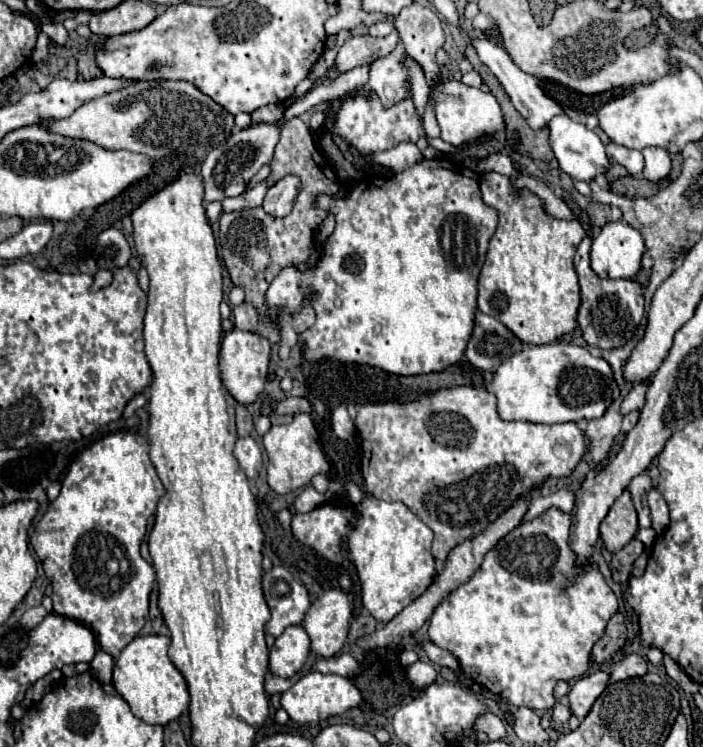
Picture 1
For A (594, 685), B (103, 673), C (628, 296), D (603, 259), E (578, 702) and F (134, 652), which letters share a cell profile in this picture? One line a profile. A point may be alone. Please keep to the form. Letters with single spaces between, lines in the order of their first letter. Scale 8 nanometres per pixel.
A E
B
C
D
F

